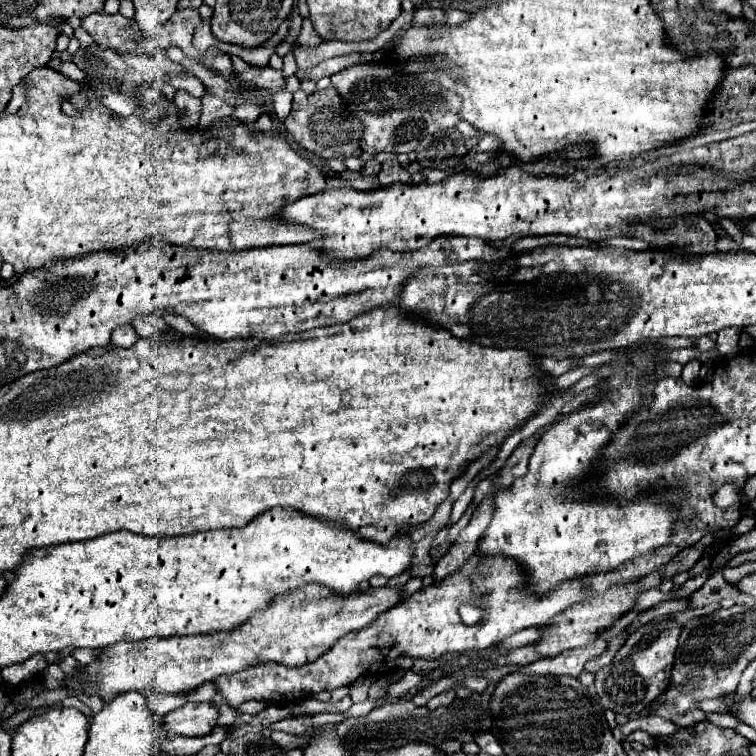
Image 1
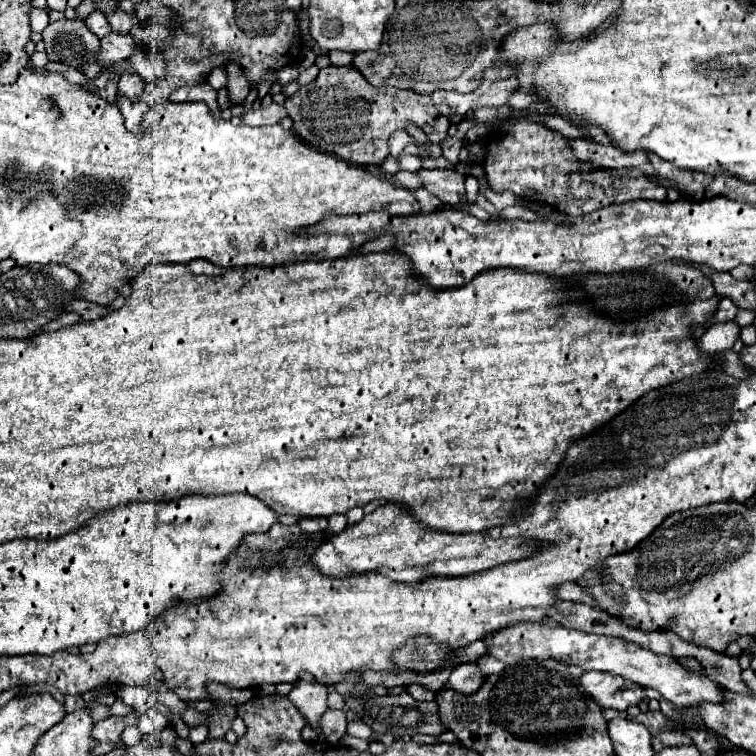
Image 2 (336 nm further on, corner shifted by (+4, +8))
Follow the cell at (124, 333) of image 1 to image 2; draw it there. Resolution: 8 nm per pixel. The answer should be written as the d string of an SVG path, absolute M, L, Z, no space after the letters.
M61 314L61 316L57 316L55 320L51 320L49 324L45 324L43 326L43 332L55 332L55 330L59 330L59 328L67 328L67 326L73 326L75 322L79 322L79 316L77 314Z

